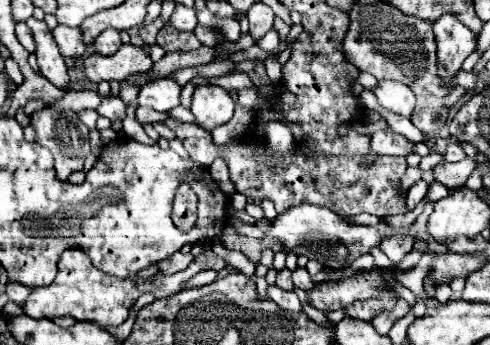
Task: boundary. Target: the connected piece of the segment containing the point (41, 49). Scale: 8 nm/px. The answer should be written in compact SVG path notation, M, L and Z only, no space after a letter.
M31 16L26 20L26 24L32 30L34 40L36 40L36 52L34 54L38 58L40 74L44 78L48 78L56 88L60 88L64 92L72 90L72 82L70 82L70 76L68 76L68 70L64 66L64 60L62 60L60 52L56 50L54 36L48 30L46 22L36 20L35 17Z

